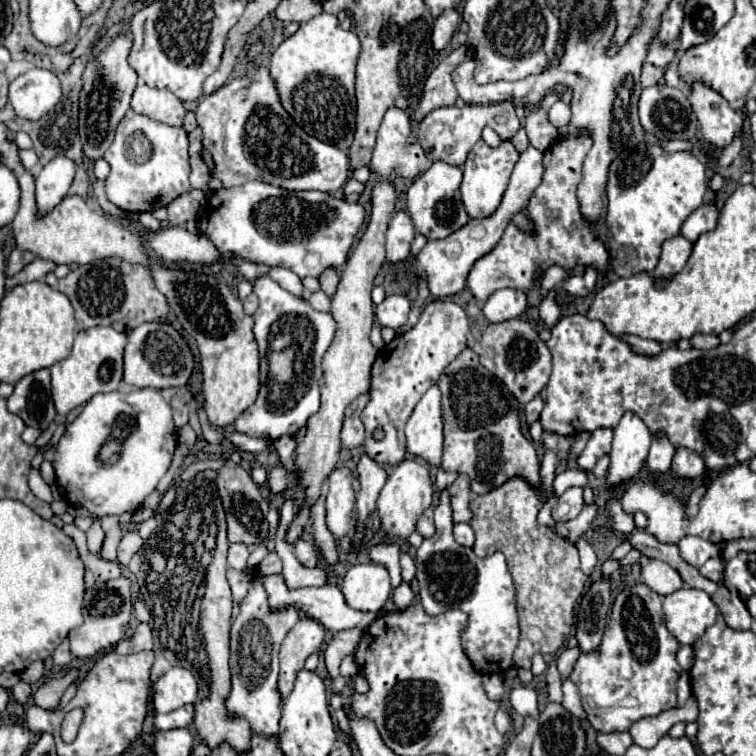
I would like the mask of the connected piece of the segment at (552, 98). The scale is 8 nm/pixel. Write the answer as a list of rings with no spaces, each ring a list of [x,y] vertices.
[[[552,93],[552,95],[546,95],[544,101],[528,113],[526,117],[526,123],[524,123],[524,129],[528,133],[528,139],[530,139],[530,145],[534,145],[538,151],[546,151],[552,141],[558,137],[558,131],[554,125],[550,125],[548,121],[548,109],[558,101],[558,95]]]

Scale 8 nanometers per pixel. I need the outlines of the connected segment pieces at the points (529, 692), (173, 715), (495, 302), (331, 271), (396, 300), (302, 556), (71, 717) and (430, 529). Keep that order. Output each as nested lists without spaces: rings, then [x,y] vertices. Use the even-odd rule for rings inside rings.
[[[528,687],[512,689],[510,691],[510,703],[520,715],[532,715],[538,717],[538,701],[536,690]]]
[[[184,705],[180,709],[174,709],[170,713],[156,713],[154,725],[156,729],[178,729],[178,727],[188,727],[194,719],[194,707],[192,705]]]
[[[500,289],[484,303],[484,315],[492,323],[502,323],[508,319],[516,319],[526,311],[528,299],[520,289]]]
[[[328,267],[328,269],[322,271],[322,275],[318,277],[318,281],[320,281],[320,289],[322,289],[328,297],[332,297],[332,295],[336,293],[336,287],[338,287],[340,277],[338,277],[338,271],[336,271],[334,267]]]
[[[390,295],[376,307],[376,321],[382,327],[398,329],[408,321],[410,301],[404,295]]]
[[[298,539],[294,543],[294,553],[298,557],[298,561],[304,565],[304,567],[316,567],[320,563],[320,557],[318,557],[318,549],[314,547],[314,543],[308,543],[304,539]]]
[[[74,709],[70,711],[64,721],[62,721],[62,741],[66,743],[72,743],[76,739],[76,733],[78,733],[78,727],[82,723],[82,711],[80,709]]]
[[[432,507],[422,513],[422,517],[418,519],[418,527],[416,529],[418,529],[418,533],[422,537],[432,537],[434,535],[434,509]]]

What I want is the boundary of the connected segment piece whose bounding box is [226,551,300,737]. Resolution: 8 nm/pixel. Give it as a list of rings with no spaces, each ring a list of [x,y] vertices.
[[[270,551],[256,567],[254,579],[250,581],[250,587],[248,587],[248,595],[240,603],[240,613],[234,617],[230,627],[232,693],[226,701],[226,707],[230,713],[246,717],[252,731],[264,737],[278,735],[278,721],[280,721],[280,709],[282,709],[280,693],[276,687],[278,649],[286,633],[300,619],[296,607],[284,607],[284,609],[268,607],[268,593],[260,583],[260,579],[266,575],[280,575],[280,573],[282,573],[282,559],[276,555],[276,551]]]

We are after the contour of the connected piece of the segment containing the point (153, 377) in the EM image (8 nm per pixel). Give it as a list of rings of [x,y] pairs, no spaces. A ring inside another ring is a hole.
[[[146,323],[128,333],[128,345],[124,353],[124,383],[132,387],[182,387],[188,383],[194,371],[194,355],[184,337],[168,323]]]

